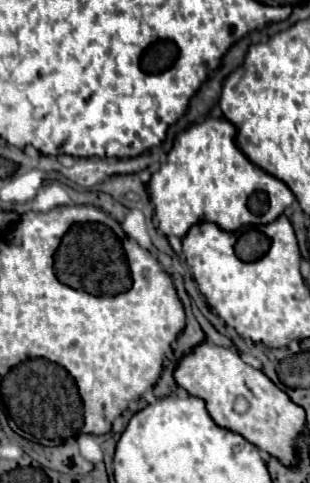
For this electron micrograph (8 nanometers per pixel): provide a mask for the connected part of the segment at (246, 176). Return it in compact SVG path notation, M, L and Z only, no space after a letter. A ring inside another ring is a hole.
M205 119L177 135L167 161L151 175L149 193L155 207L157 229L183 239L191 225L211 221L225 231L241 225L275 221L293 201L291 189L253 165L235 143L237 129L227 119Z

